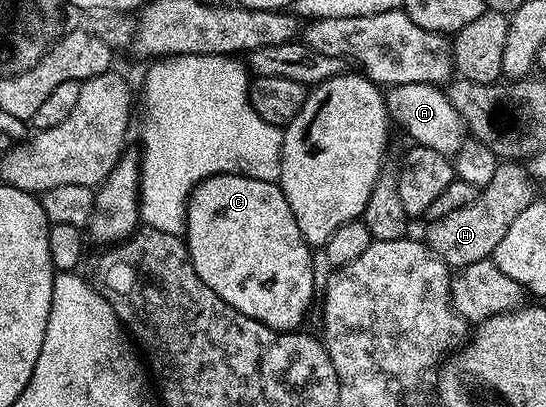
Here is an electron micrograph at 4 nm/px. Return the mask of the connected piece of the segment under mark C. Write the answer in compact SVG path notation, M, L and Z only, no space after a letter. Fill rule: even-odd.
M220 173L201 181L194 187L189 195L189 201L185 205L183 240L189 248L191 263L195 267L195 275L199 275L199 279L203 279L203 283L207 283L207 287L211 287L211 291L215 291L215 295L219 295L219 299L223 299L223 303L235 307L235 311L278 331L297 331L304 326L301 324L304 323L305 316L308 315L309 308L313 305L313 257L309 254L312 253L311 247L303 239L303 235L299 231L299 223L295 223L295 215L291 215L291 207L287 203L278 182L251 179L244 177L241 173Z

